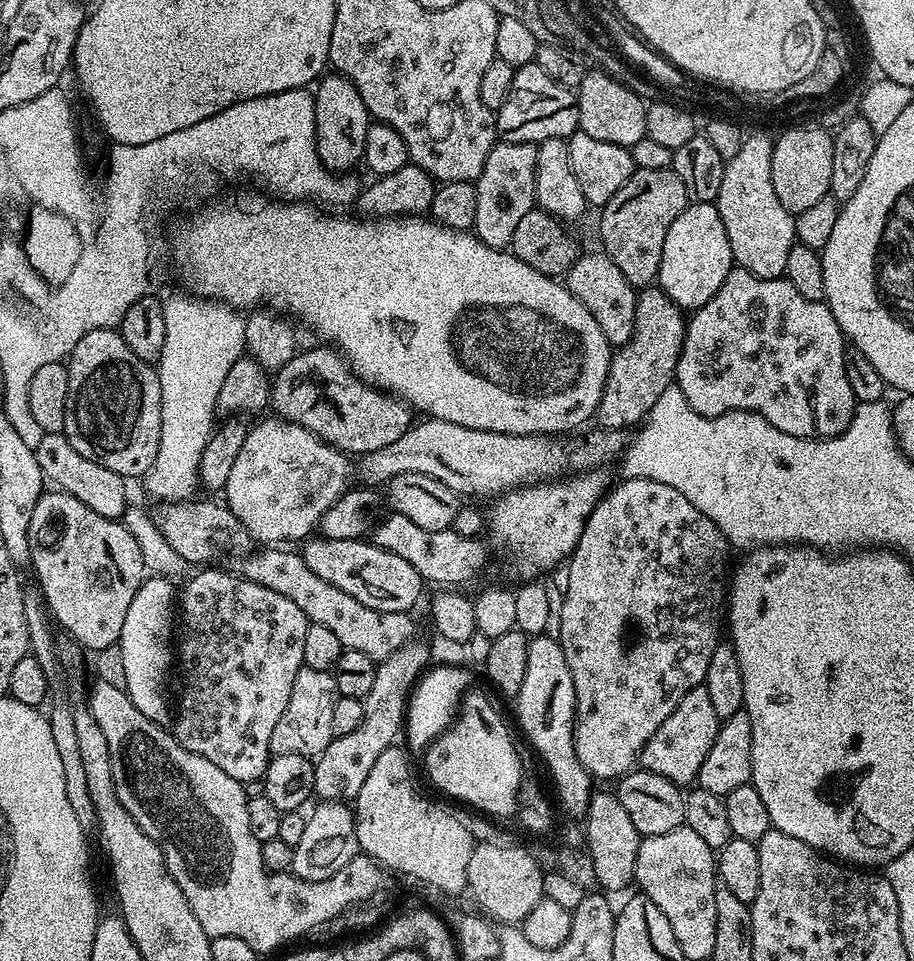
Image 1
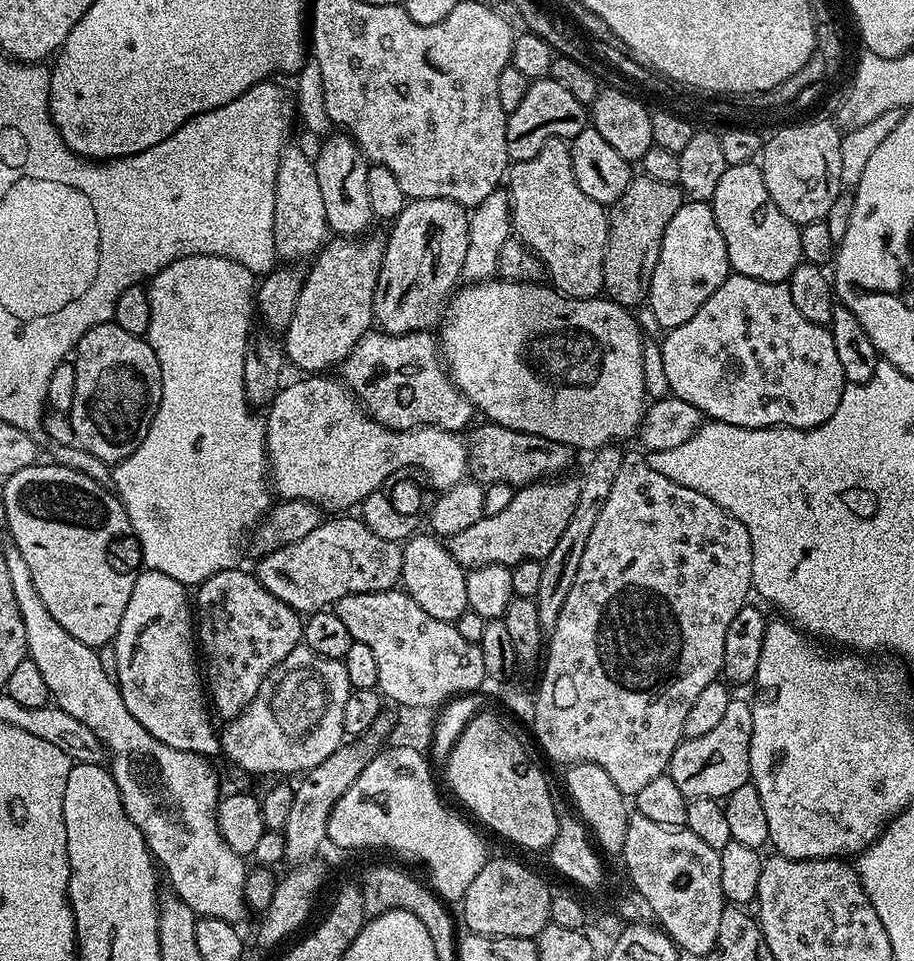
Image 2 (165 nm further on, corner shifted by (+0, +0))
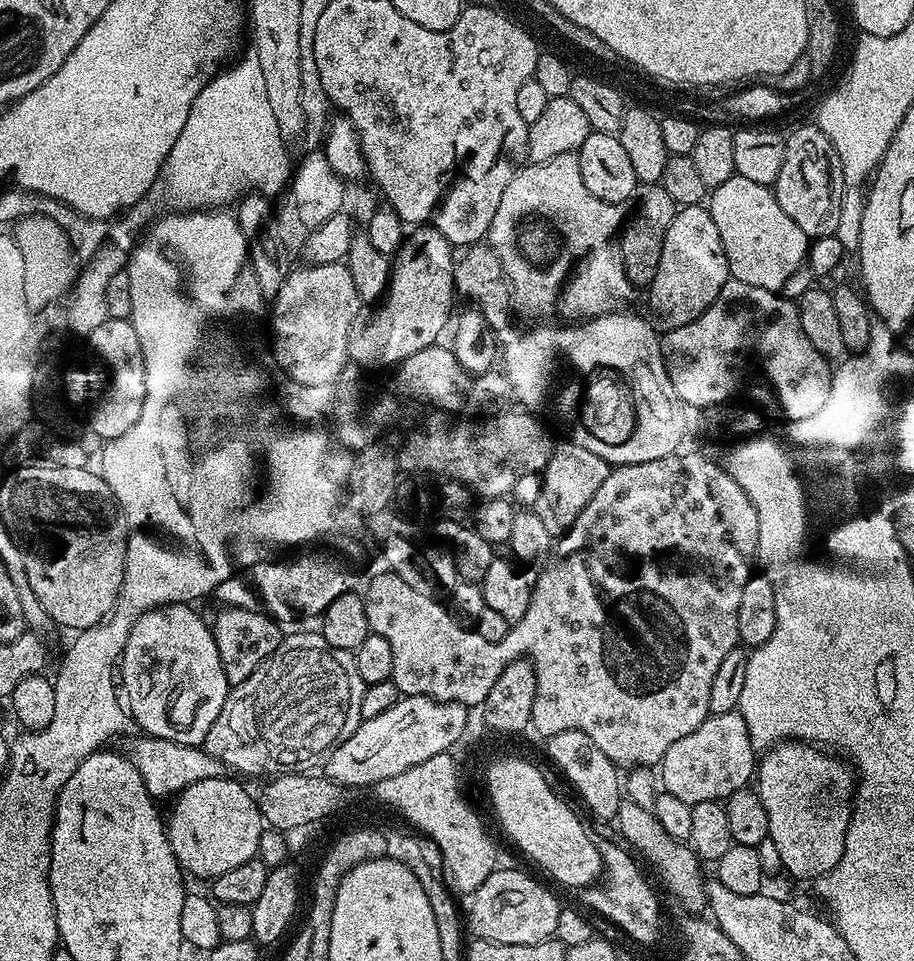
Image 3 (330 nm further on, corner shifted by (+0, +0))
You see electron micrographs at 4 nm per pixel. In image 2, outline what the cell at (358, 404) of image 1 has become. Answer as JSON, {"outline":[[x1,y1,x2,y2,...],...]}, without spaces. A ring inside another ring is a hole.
{"outline":[[369,330,339,364,338,376,360,407,387,428,401,432,439,426,460,434,473,423,472,403,457,390,456,383,448,375,431,331,390,336,386,332]]}

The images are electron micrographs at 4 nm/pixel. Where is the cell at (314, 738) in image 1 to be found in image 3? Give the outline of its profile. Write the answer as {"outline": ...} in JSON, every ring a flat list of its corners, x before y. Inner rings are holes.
{"outline":[[312,630,312,632,296,632,293,636,285,635,281,639,280,645,276,648,273,656,263,660,254,670,254,674,250,674,250,678,246,678,246,682,235,685,229,691,226,702,222,706,222,714,218,714,218,718,214,718,214,726,210,726,202,747,215,760,222,762,225,769,232,771,233,768,234,771,241,772,241,774,236,773,241,777,260,776,267,768,280,768,276,770,303,769,300,768,303,764,312,764,316,759,319,761,325,755,326,751,338,747,342,742,346,742,346,738,350,738,350,734,354,734,354,730,358,730,361,722,360,715,362,714,362,694,365,687,366,685,362,682,362,678,358,678,358,666,356,665,356,658,353,653,346,650,338,650,334,646,330,646,326,642,326,638,316,630]]}

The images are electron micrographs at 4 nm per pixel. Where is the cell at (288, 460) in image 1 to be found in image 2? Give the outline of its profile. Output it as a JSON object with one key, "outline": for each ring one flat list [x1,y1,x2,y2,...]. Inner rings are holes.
{"outline":[[308,374,300,378,304,380,285,383,266,408,264,434,268,445,270,476,277,497,308,500,324,510,348,510,351,504,366,499,380,487,383,489,399,473,396,472,399,468,417,468,436,490,453,488,469,475,468,446,457,433,439,426,411,428,401,432,382,426,360,407,356,397,339,379,331,380,330,377,328,374]]}

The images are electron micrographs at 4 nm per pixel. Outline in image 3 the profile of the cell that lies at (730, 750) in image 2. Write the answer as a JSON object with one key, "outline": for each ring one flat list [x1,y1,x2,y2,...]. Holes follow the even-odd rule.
{"outline":[[737,710,717,716,710,714,702,722,702,726,694,730,694,734,686,734,686,738,678,738,678,742,674,742,674,746,670,746,670,750,666,750,666,754,660,759,658,780,663,791,674,794,674,798,682,798,682,802,687,804,694,805,711,800,723,802,730,794,734,794,734,790,749,787,757,767,758,754,750,742,746,722]]}

